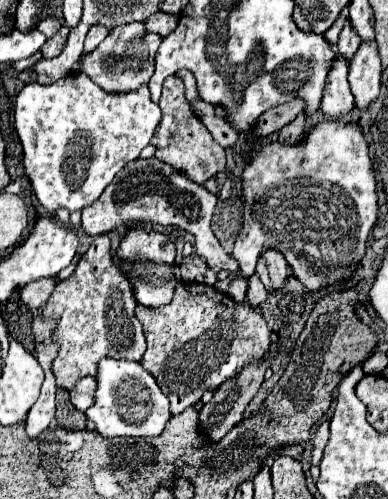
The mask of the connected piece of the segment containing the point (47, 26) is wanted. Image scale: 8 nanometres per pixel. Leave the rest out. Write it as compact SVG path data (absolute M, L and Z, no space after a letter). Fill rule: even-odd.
M48 16L45 20L41 20L37 25L38 30L40 30L47 39L56 34L60 27L60 20L51 16Z

